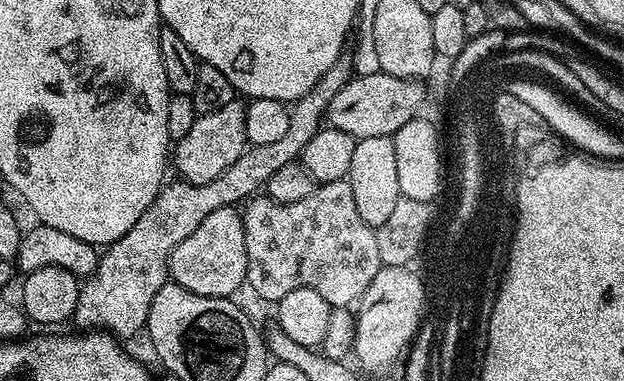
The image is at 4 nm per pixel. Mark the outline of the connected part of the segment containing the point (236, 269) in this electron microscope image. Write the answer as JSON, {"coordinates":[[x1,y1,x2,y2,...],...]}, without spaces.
{"coordinates":[[234,206,209,214,181,245,173,249,170,278,198,295,218,299,234,296,234,291,244,286,246,277,247,250,243,217]]}

